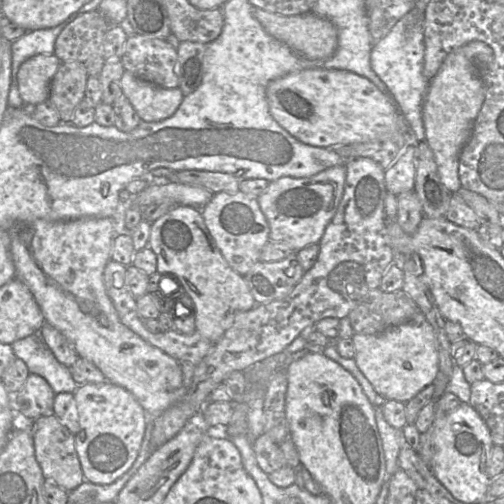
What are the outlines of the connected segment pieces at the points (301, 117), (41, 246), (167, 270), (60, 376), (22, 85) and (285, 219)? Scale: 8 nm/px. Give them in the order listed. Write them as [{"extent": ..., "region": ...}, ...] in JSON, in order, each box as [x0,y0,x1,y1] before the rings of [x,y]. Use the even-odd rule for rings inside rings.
[{"extent":[266,67,407,148],"region":[[[310,67],[271,82],[266,97],[272,117],[300,142],[335,148],[377,140],[407,125],[393,98],[355,73]]]},{"extent":[10,217,195,417],"region":[[[86,217],[56,222],[38,219],[32,223],[16,223],[11,228],[10,244],[15,277],[25,283],[32,292],[45,323],[60,331],[71,341],[79,357],[93,363],[107,381],[129,391],[147,415],[157,417],[187,394],[195,366],[169,356],[121,323],[106,292],[103,277],[106,265],[112,260],[112,246],[116,237],[114,217]]]},{"extent":[148,205,256,344],"region":[[[176,205],[151,225],[148,246],[157,256],[157,272],[175,278],[193,304],[196,331],[215,344],[231,327],[237,312],[246,312],[256,306],[255,299],[243,276],[235,272],[222,256],[202,217],[201,209]]]},{"extent":[11,333,78,394],"region":[[[39,333],[17,340],[11,347],[15,356],[24,361],[29,373],[43,377],[55,394],[75,392],[78,384],[73,380],[70,368],[57,361]]]},{"extent":[17,55,61,106],"region":[[[35,55],[17,72],[17,87],[24,106],[35,106],[49,97],[51,81],[61,61],[54,55]]]},{"extent":[257,165,345,252],"region":[[[339,165],[311,177],[282,177],[270,182],[267,189],[257,197],[270,227],[270,240],[285,243],[294,252],[318,244],[338,209],[344,193],[345,180],[345,166]]]}]

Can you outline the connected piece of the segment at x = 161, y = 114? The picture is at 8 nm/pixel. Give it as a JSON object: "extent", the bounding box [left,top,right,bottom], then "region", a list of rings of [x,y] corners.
{"extent":[120,70,183,122],"region":[[[124,70],[120,88],[132,107],[145,122],[158,122],[172,116],[183,100],[177,88],[164,88],[135,77]]]}

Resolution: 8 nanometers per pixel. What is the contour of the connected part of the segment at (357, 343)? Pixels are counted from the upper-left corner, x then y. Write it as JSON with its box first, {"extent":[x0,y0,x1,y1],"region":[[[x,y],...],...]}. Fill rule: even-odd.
{"extent":[354,312,439,403],"region":[[[419,312],[411,322],[404,323],[377,335],[354,334],[354,360],[381,396],[381,402],[396,400],[407,403],[428,385],[439,373],[439,357],[434,330]]]}

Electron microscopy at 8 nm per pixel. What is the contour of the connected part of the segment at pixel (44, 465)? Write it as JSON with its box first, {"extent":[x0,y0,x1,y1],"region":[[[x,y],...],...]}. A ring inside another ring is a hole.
{"extent":[30,414,84,492],"region":[[[54,414],[44,415],[32,421],[30,430],[34,441],[36,460],[45,481],[50,481],[67,492],[81,485],[84,481],[84,475],[76,452],[74,435],[59,422]]]}

